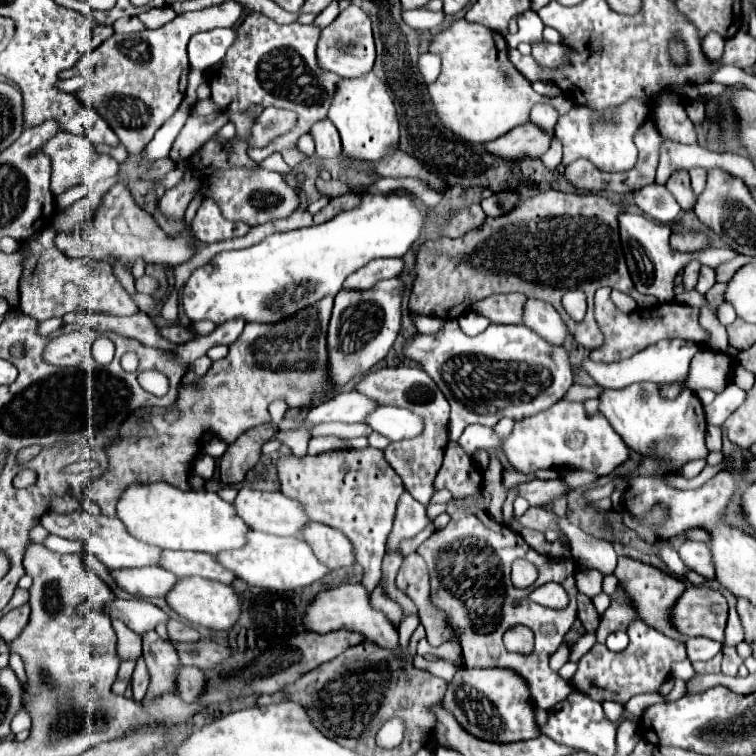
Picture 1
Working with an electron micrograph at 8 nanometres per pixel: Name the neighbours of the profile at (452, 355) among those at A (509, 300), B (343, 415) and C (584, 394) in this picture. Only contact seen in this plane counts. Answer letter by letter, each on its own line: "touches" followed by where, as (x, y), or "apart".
A: touches (506, 324)
B: apart
C: touches (568, 390)

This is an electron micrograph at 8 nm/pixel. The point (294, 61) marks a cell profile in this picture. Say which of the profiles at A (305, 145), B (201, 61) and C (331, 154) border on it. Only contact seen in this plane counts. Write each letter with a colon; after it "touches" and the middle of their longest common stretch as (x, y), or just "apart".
A: touches (297, 141)
B: touches (226, 52)
C: touches (317, 123)

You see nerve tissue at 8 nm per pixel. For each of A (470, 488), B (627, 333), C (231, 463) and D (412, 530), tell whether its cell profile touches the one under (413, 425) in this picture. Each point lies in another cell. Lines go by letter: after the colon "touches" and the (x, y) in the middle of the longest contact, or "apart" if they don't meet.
A: apart
B: apart
C: apart
D: apart

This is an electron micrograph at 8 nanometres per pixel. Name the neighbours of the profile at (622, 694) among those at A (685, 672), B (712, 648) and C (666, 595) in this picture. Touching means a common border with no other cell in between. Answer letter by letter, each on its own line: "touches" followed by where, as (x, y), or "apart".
A: touches (674, 662)
B: touches (685, 649)
C: touches (659, 630)

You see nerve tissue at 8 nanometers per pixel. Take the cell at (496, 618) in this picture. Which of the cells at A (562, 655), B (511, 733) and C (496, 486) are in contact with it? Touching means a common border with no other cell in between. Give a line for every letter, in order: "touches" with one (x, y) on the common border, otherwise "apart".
A: touches (551, 656)
B: touches (512, 669)
C: touches (493, 518)

